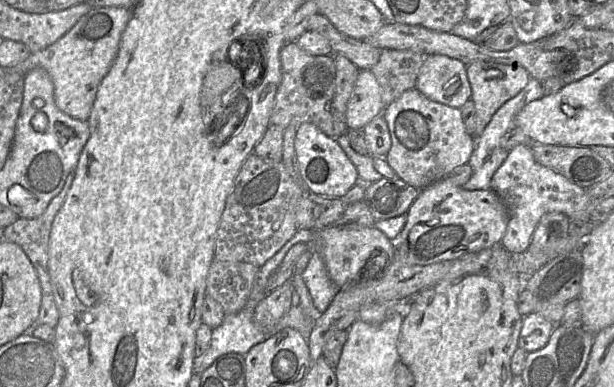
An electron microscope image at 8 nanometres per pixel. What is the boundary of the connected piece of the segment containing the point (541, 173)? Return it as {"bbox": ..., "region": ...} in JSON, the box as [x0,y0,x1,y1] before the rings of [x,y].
{"bbox":[490,143,591,253],"region":[[[531,143],[519,144],[509,151],[506,160],[492,176],[490,189],[500,197],[509,212],[508,224],[501,245],[511,253],[527,250],[538,222],[546,213],[563,213],[572,224],[591,221],[587,220],[589,199],[586,189],[539,164],[533,156]]]}

